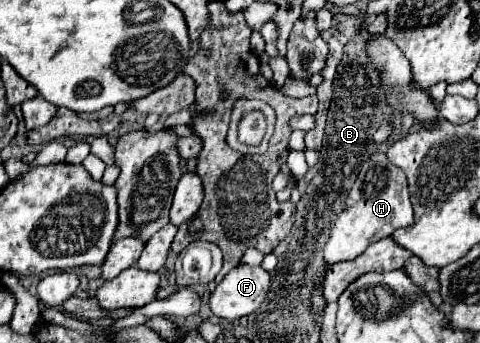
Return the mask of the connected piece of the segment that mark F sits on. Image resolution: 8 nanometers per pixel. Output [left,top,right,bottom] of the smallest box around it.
[209,265,271,321]

